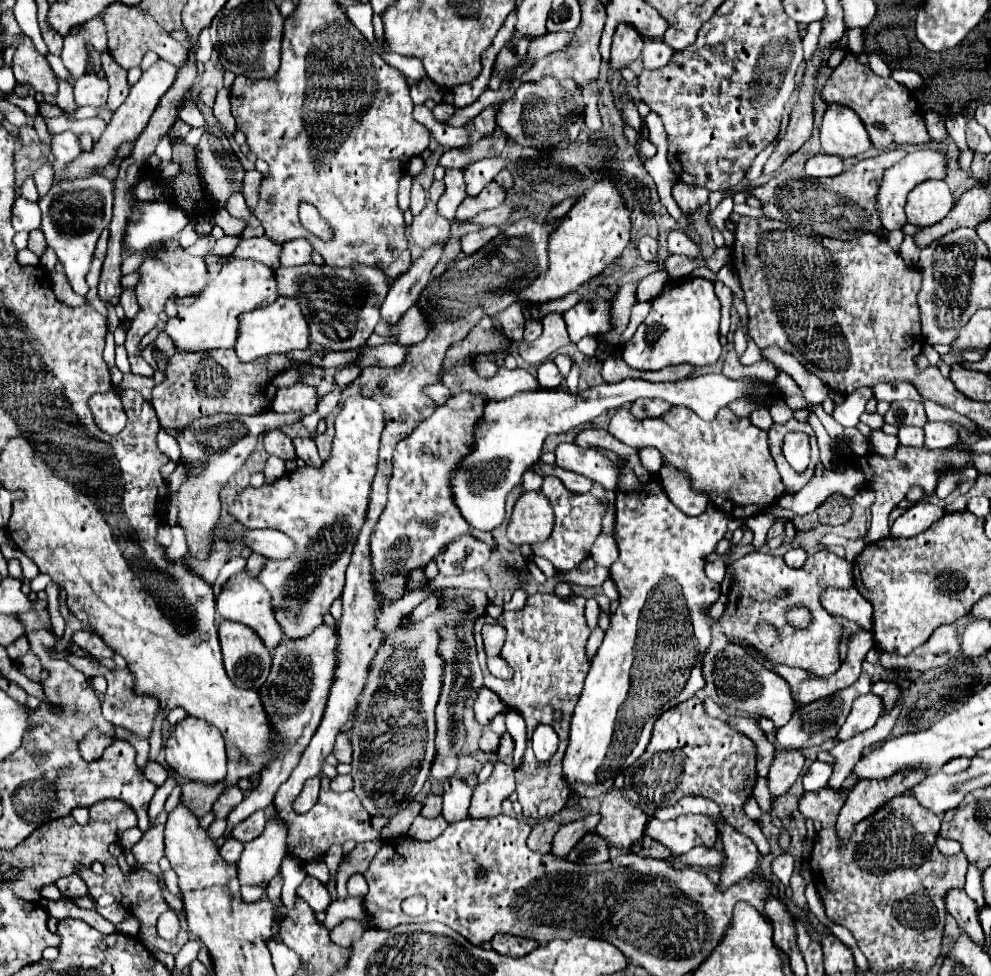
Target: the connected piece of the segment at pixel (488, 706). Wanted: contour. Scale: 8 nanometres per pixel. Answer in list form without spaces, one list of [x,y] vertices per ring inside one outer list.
[[[486,687],[478,689],[478,697],[474,701],[474,717],[482,727],[488,727],[490,721],[504,709],[504,703],[496,693]]]

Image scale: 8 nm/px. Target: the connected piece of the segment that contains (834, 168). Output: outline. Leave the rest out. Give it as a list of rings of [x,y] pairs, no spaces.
[[[816,155],[806,163],[808,177],[834,177],[844,171],[844,163],[838,155]]]

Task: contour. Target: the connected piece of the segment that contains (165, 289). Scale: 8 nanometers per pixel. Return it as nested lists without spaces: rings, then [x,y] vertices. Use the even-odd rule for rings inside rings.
[[[174,237],[174,239],[168,239],[168,241],[160,243],[160,245],[158,245],[156,261],[146,261],[138,271],[140,271],[142,277],[140,277],[140,283],[136,285],[136,297],[138,297],[138,303],[140,303],[142,311],[134,317],[134,321],[132,321],[130,329],[128,329],[124,347],[128,349],[132,373],[134,373],[134,375],[140,375],[140,377],[152,377],[152,375],[154,375],[154,369],[142,359],[140,349],[138,349],[140,339],[142,339],[152,327],[156,327],[158,317],[160,317],[160,313],[164,311],[168,299],[198,295],[198,293],[206,287],[206,283],[208,283],[208,269],[206,269],[206,263],[204,263],[202,257],[192,257],[188,251],[184,251],[184,249],[180,247],[178,239]]]

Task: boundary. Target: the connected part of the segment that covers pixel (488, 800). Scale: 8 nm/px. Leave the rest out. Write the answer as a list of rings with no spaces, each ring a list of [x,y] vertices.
[[[498,763],[490,779],[476,787],[470,805],[470,817],[494,817],[496,813],[502,813],[502,801],[510,797],[514,789],[514,767]]]

